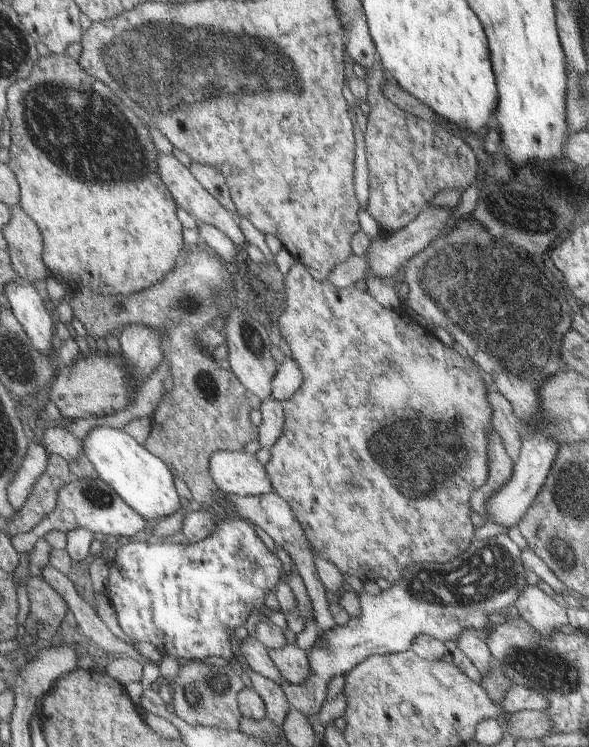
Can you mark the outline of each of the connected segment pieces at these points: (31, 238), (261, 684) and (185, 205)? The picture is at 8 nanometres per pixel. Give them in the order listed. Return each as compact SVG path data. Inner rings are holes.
M19 204L12 210L9 224L2 230L7 251L21 281L45 280L51 275L45 264L45 238L39 224Z
M251 668L247 672L249 679L251 680L252 687L259 692L259 695L263 700L265 700L265 705L267 706L268 718L271 718L279 728L284 728L285 716L290 710L290 705L287 703L287 698L285 698L285 690L277 684L259 674Z
M165 152L159 153L159 171L163 182L167 184L169 191L173 198L176 199L177 205L184 209L187 213L190 213L193 218L198 222L207 222L212 226L218 227L219 231L222 231L224 234L227 234L239 248L242 248L246 245L244 240L245 234L241 232L237 218L234 214L231 214L229 211L225 210L215 196L211 196L209 190L205 190L205 186L195 178L195 174L172 154L165 154Z

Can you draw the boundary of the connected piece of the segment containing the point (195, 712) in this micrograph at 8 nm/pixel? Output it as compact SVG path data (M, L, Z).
M191 660L181 666L174 678L173 704L175 714L187 723L198 726L221 726L221 728L239 728L242 718L239 694L246 689L241 676L231 666L213 666Z

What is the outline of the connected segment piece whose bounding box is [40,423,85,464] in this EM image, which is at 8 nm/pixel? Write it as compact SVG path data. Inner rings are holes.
M57 424L54 428L47 429L40 442L49 454L59 454L70 464L79 460L79 456L84 452L84 440L77 439L67 430L67 424Z

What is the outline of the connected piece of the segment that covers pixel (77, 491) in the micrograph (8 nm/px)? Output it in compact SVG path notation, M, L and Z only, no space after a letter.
M75 478L67 484L59 494L58 506L52 510L49 516L41 519L41 522L33 528L33 532L12 536L15 552L18 554L30 554L35 544L41 538L47 538L53 532L61 531L69 534L79 528L89 528L94 534L99 532L110 536L127 536L127 538L141 538L145 528L146 519L136 512L119 496L109 484L103 480L83 480Z

